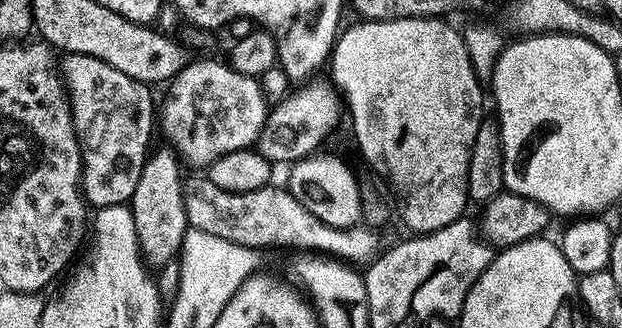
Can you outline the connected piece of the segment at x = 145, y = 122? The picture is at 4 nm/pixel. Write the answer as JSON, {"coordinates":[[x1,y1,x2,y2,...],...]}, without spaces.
{"coordinates":[[70,54,64,60,69,63,68,71,77,95,77,122,81,122,79,134,83,147,83,185,93,190,93,194,101,194,101,207,128,203,138,187,140,174,151,150,149,137,153,134,153,122,155,126,153,94,149,91,152,89,95,56]]}

